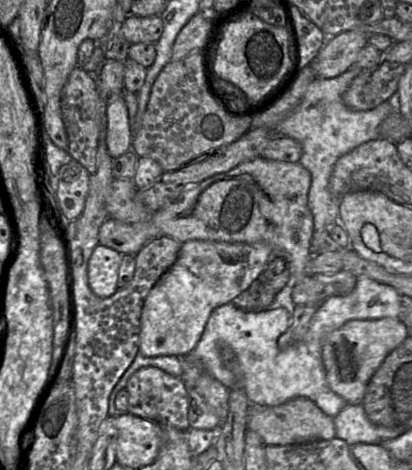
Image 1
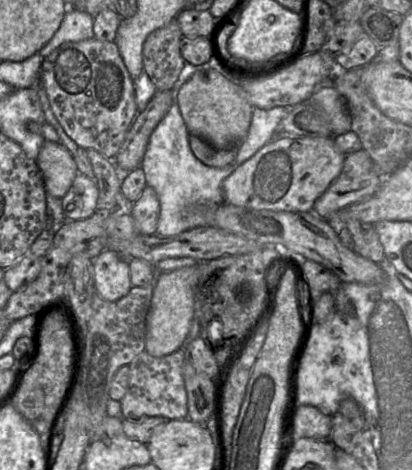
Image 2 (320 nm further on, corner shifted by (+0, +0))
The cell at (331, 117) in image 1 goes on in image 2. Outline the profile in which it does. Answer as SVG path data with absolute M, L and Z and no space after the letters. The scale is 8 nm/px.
M283 106L268 110L254 108L249 131L237 148L235 164L244 163L269 143L277 131L277 127L290 110L291 108Z

